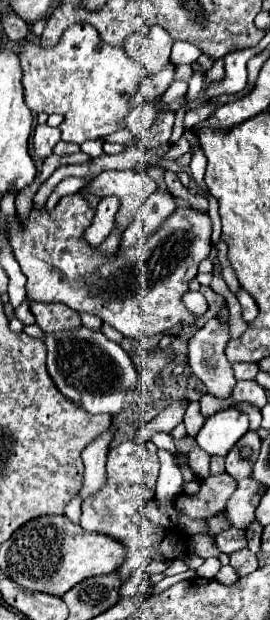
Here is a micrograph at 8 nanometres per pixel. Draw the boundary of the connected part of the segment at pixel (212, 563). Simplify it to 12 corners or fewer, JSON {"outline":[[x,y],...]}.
{"outline":[[207,558],[197,570],[201,578],[215,578],[221,568],[217,558]]}

